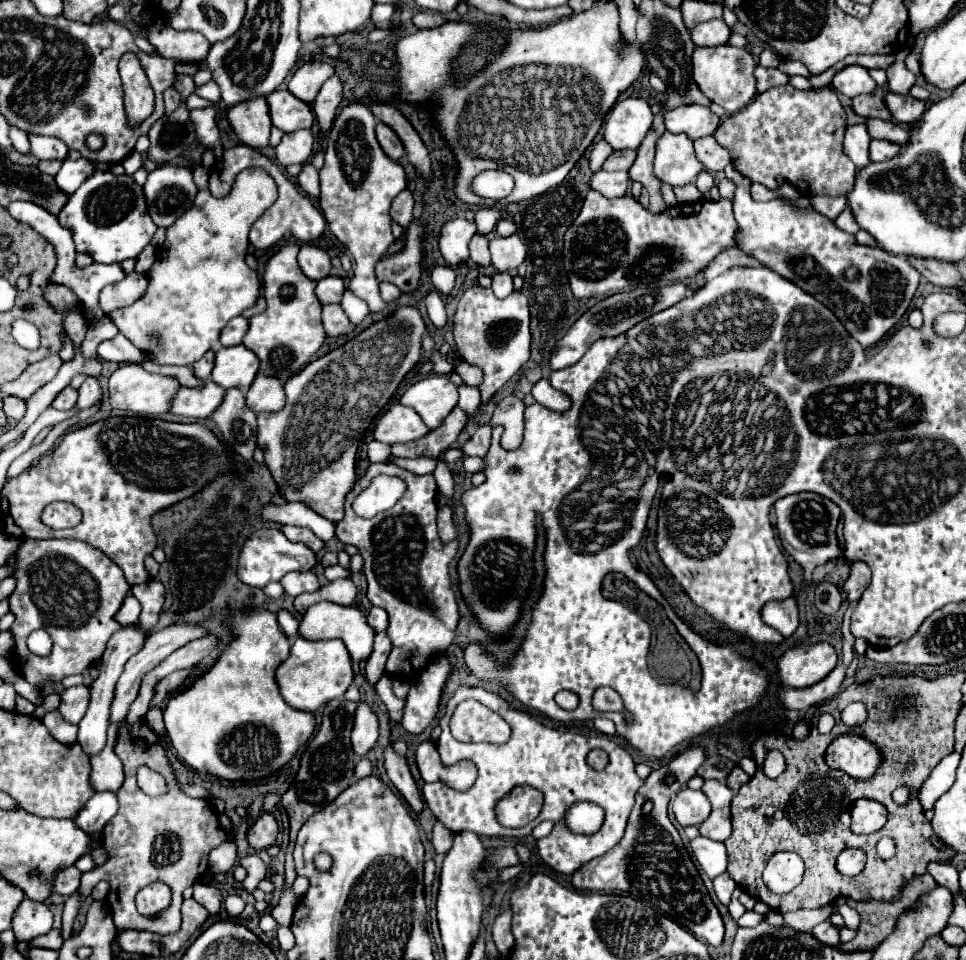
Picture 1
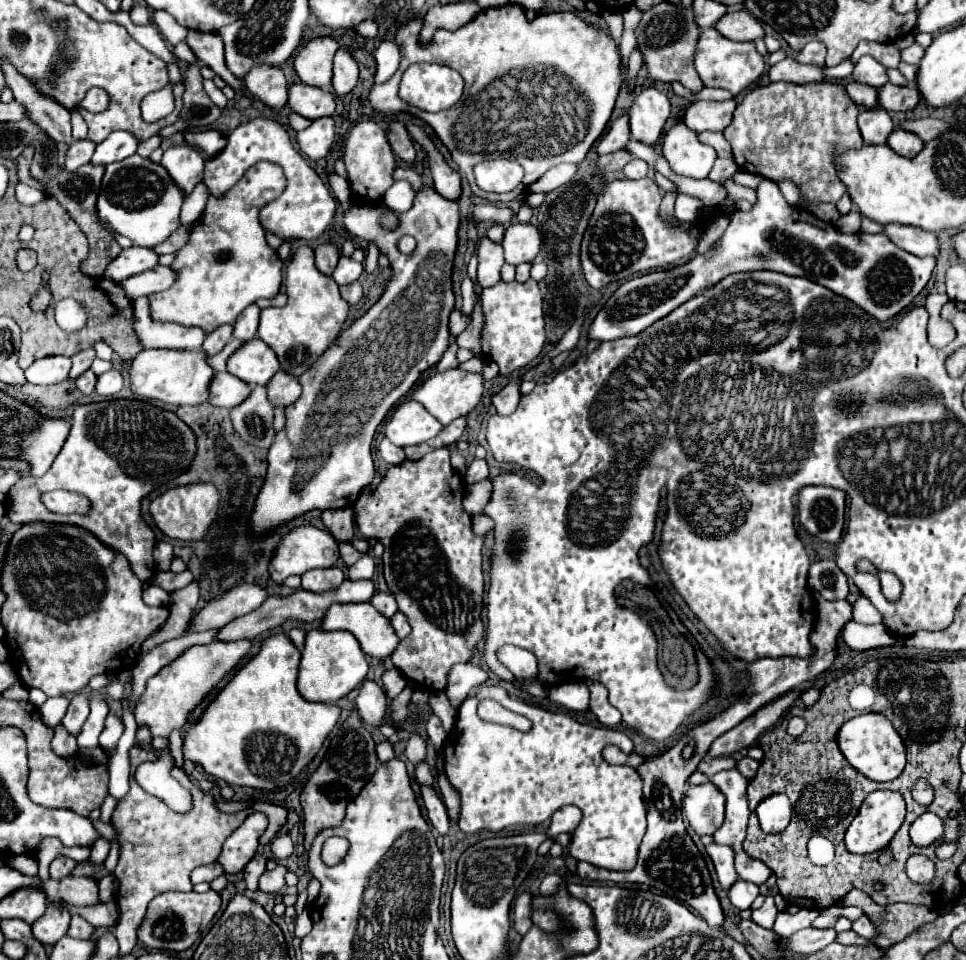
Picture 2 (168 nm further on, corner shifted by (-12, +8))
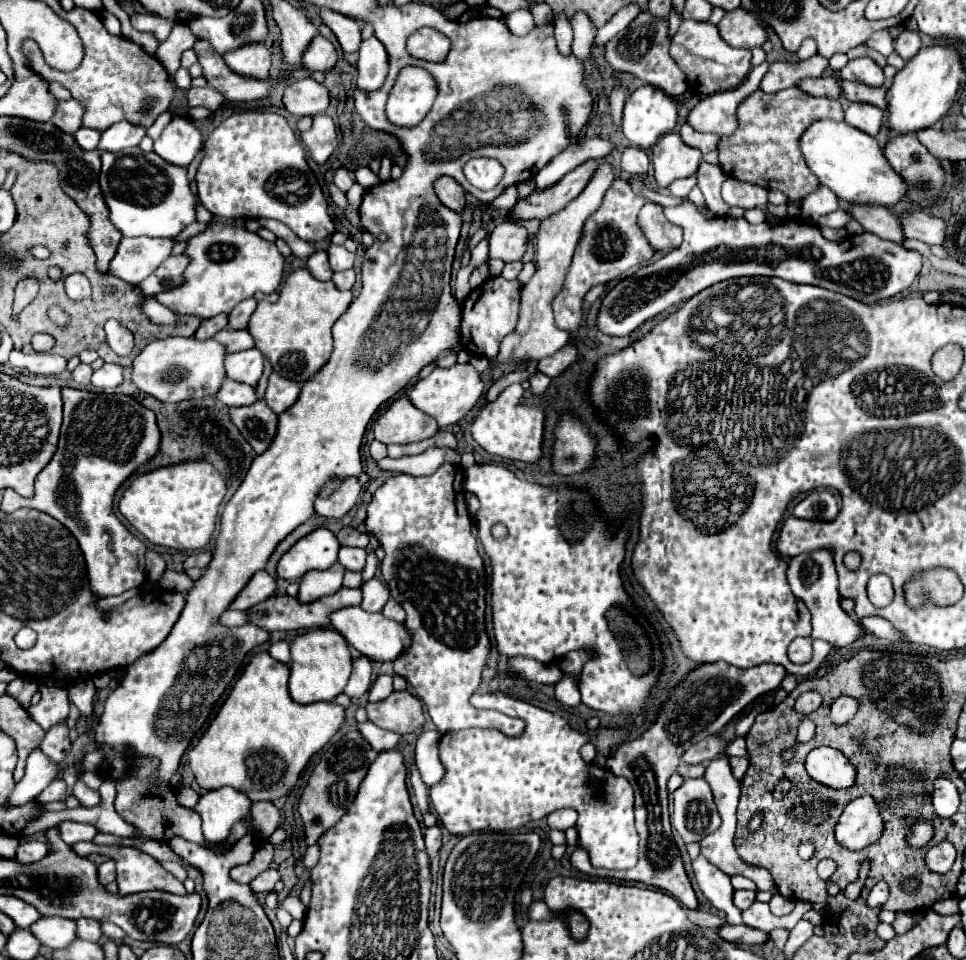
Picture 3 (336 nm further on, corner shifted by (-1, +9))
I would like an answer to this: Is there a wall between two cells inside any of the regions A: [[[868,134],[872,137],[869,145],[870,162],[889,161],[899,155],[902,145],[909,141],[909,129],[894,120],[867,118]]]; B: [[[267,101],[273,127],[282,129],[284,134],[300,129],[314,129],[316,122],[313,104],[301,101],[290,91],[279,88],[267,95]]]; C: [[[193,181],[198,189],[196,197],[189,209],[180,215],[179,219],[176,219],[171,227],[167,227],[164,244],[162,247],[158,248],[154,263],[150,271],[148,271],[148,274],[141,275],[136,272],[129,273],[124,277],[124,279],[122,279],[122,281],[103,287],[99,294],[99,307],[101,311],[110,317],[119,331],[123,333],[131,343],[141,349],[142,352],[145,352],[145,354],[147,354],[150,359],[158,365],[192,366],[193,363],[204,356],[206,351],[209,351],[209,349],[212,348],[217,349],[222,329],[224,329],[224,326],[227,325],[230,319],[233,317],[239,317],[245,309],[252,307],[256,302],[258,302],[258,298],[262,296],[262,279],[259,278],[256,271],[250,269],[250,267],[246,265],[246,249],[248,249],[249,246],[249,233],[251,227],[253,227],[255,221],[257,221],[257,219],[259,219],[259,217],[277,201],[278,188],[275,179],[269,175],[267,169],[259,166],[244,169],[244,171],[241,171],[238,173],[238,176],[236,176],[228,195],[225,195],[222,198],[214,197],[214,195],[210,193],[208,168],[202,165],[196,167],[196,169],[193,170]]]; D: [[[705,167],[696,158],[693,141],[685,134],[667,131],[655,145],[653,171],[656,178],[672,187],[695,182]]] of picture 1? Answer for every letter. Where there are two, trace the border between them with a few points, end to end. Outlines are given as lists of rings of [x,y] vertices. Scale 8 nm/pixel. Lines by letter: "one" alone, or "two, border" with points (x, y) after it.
A: two, border (872, 140), (874, 138), (885, 139), (901, 145)
B: one
C: two, border (147, 275), (148, 284), (142, 296), (127, 306), (113, 310), (108, 315)
D: one

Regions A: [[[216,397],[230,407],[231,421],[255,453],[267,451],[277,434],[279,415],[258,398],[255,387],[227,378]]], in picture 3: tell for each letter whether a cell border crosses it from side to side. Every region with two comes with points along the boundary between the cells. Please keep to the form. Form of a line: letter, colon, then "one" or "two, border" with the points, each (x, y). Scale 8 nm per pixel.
A: two, border (259, 400), (249, 405), (230, 407)

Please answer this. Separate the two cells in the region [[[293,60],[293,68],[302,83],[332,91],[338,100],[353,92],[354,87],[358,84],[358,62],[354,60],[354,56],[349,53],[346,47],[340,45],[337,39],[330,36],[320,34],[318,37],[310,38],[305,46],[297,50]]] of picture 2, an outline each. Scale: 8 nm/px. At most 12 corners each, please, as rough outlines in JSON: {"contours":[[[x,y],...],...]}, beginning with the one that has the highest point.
{"contours":[[[320,34],[297,50],[301,82],[331,91],[337,39]],[[342,46],[333,59],[331,91],[341,100],[359,81],[359,66]]]}

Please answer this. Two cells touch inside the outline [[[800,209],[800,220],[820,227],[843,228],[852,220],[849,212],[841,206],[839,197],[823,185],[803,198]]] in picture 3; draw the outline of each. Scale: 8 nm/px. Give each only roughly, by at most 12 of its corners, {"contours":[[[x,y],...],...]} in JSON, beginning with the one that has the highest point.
{"contours":[[[820,185],[803,198],[800,220],[818,220],[841,207],[839,197]],[[841,206],[822,216],[818,226],[838,229],[852,220]]]}

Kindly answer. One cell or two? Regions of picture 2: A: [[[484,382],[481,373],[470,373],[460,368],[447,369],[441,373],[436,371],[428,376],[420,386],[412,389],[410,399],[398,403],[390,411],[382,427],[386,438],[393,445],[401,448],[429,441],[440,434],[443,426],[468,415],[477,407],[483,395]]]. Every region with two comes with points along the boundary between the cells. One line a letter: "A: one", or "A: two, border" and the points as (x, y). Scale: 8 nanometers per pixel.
A: two, border (411, 398), (417, 400), (443, 425)

